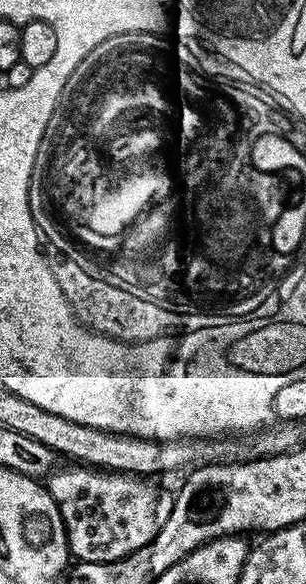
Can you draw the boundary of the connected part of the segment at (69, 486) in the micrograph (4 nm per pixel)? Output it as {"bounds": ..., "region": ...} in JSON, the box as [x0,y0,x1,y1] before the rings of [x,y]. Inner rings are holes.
{"bounds":[46,464,175,562],"region":[[[71,464],[68,470],[56,469],[46,479],[47,491],[59,505],[61,520],[65,524],[67,543],[71,549],[72,559],[81,562],[112,562],[129,556],[137,548],[149,544],[157,532],[161,532],[161,524],[169,520],[173,512],[175,495],[169,489],[158,486],[158,481],[148,480],[143,476],[108,472],[100,468],[86,468],[79,464]]]}

